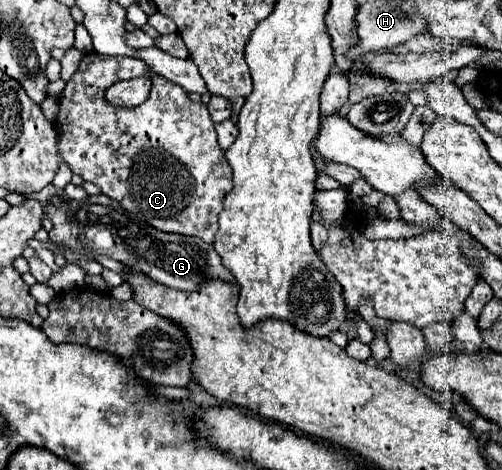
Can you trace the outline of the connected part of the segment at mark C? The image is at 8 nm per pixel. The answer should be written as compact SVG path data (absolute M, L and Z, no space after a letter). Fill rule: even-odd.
M87 53L59 95L59 107L59 149L73 173L79 173L85 181L97 185L101 193L115 199L123 209L143 219L151 227L167 233L201 237L203 241L213 243L219 229L217 215L221 213L221 201L233 185L233 175L229 163L225 161L225 153L217 145L215 125L209 119L209 111L203 103L191 101L179 85L163 75L151 73L147 63L137 57ZM135 77L151 77L151 93L147 101L131 109L111 107L105 101L105 91L117 81Z

